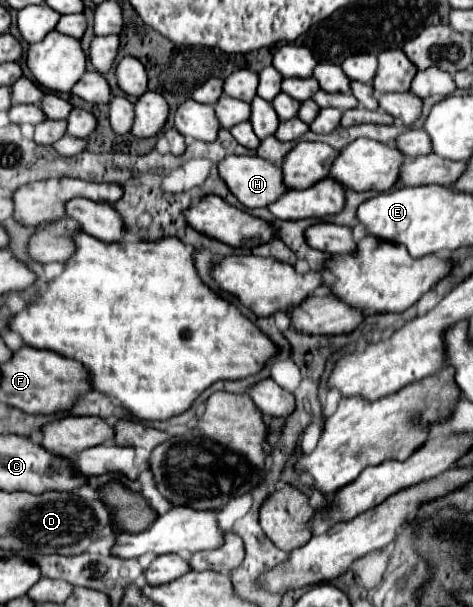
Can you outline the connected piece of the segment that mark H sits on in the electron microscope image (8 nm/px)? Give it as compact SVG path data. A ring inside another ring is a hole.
M228 156L220 160L218 164L218 174L230 188L230 192L246 206L246 208L264 208L270 202L278 200L288 188L282 182L282 174L278 166L272 166L264 162L258 156Z

